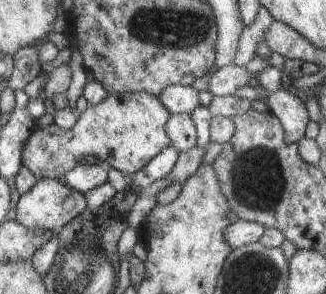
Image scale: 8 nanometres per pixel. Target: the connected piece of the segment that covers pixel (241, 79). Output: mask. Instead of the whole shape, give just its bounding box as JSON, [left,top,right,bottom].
[209,63,257,96]

